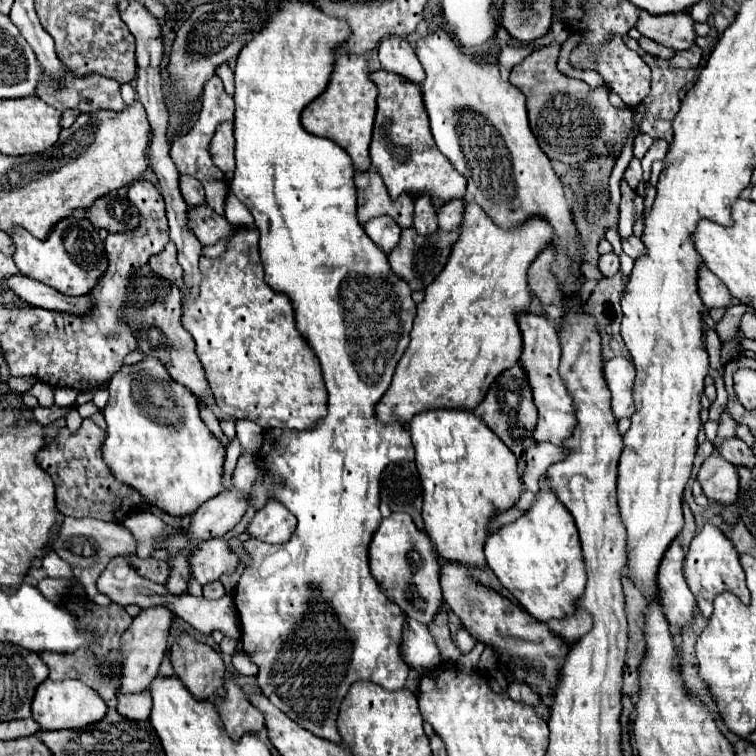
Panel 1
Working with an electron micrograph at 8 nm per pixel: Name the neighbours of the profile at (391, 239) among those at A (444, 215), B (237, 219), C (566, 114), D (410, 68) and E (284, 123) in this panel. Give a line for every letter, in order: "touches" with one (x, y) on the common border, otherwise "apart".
A: apart
B: apart
C: apart
D: apart
E: touches (373, 242)

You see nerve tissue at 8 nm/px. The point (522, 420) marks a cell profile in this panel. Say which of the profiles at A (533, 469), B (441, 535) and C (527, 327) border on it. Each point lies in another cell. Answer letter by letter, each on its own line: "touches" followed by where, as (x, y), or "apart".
A: touches (526, 457)
B: touches (500, 440)
C: touches (532, 400)

